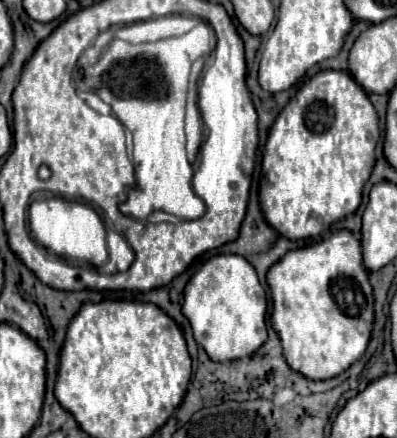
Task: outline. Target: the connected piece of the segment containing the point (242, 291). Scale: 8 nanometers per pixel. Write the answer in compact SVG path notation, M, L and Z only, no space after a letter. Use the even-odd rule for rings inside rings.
M214 255L192 275L184 289L182 313L192 325L194 339L214 363L250 357L268 339L266 293L256 269L240 255Z

